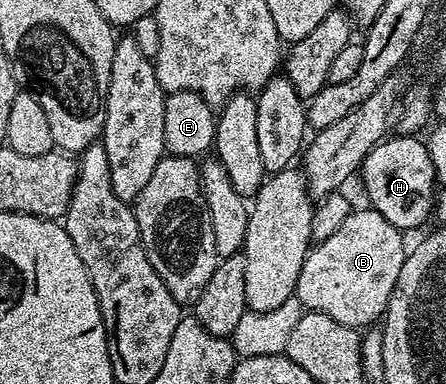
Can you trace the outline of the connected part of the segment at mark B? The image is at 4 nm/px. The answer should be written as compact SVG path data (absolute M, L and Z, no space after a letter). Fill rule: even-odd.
M372 208L354 209L338 229L327 240L316 243L303 260L303 268L299 272L295 295L306 311L323 316L331 316L344 326L369 328L373 322L384 315L387 304L391 300L391 292L395 288L395 280L399 280L399 268L403 268L403 260L407 253L407 245L402 231L396 230L391 223L383 220L379 212Z

